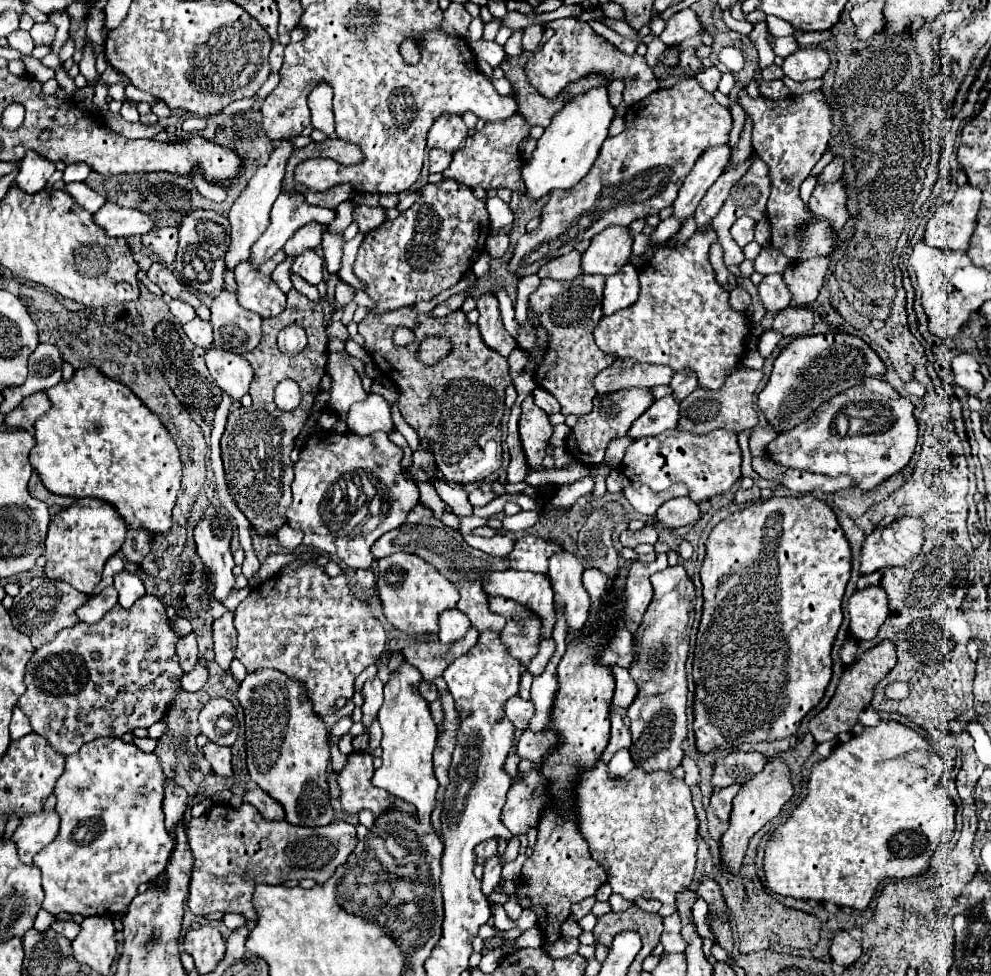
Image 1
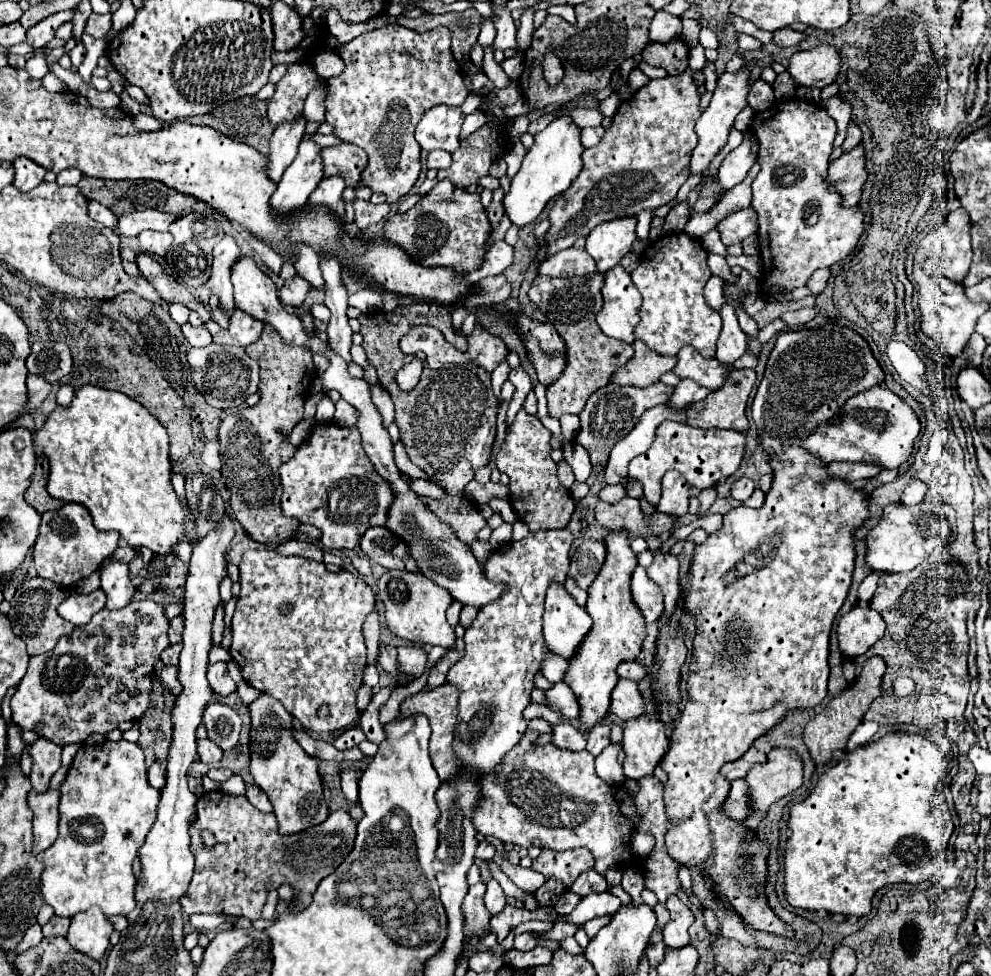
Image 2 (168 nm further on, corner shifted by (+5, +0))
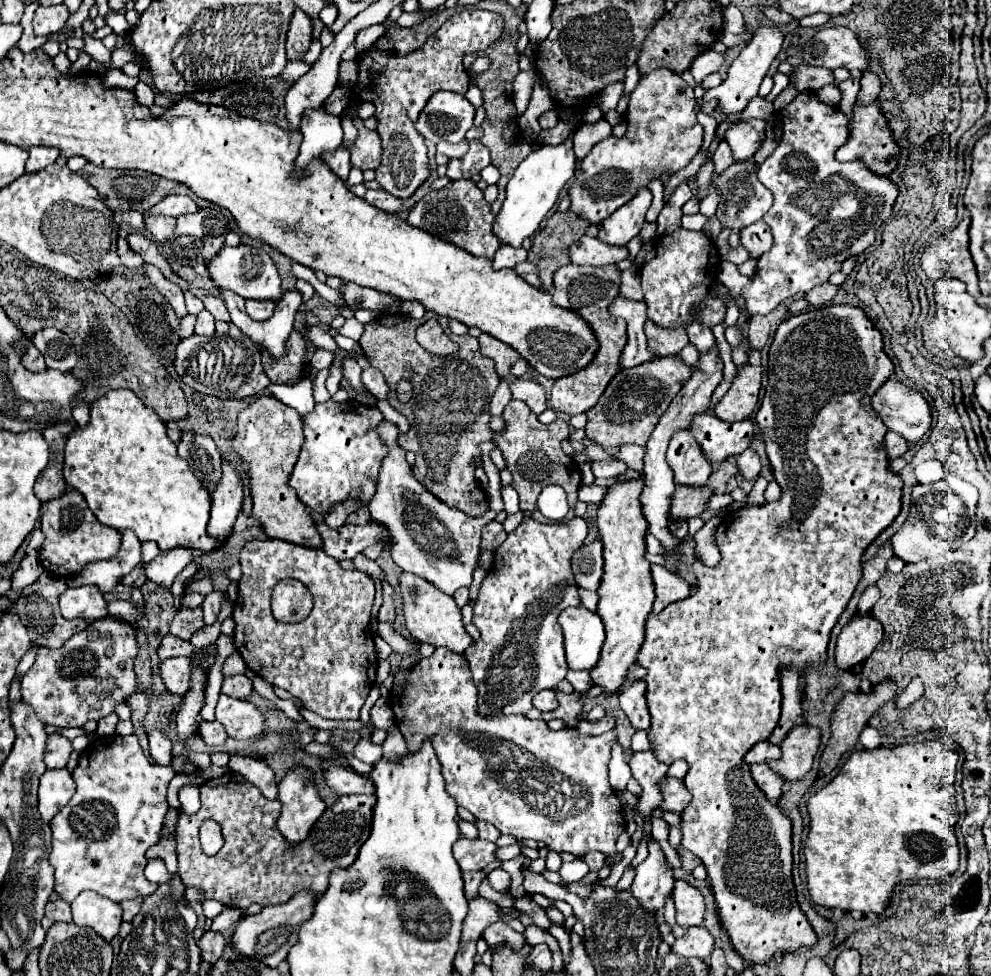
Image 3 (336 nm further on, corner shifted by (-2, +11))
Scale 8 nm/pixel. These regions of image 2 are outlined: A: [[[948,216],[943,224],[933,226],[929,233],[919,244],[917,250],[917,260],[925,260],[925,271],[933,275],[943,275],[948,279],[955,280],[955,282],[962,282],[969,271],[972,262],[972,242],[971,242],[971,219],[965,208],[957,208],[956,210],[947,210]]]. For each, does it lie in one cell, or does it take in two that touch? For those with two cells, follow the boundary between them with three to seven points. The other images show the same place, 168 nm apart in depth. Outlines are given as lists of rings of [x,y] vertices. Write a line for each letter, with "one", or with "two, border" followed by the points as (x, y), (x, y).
A: one

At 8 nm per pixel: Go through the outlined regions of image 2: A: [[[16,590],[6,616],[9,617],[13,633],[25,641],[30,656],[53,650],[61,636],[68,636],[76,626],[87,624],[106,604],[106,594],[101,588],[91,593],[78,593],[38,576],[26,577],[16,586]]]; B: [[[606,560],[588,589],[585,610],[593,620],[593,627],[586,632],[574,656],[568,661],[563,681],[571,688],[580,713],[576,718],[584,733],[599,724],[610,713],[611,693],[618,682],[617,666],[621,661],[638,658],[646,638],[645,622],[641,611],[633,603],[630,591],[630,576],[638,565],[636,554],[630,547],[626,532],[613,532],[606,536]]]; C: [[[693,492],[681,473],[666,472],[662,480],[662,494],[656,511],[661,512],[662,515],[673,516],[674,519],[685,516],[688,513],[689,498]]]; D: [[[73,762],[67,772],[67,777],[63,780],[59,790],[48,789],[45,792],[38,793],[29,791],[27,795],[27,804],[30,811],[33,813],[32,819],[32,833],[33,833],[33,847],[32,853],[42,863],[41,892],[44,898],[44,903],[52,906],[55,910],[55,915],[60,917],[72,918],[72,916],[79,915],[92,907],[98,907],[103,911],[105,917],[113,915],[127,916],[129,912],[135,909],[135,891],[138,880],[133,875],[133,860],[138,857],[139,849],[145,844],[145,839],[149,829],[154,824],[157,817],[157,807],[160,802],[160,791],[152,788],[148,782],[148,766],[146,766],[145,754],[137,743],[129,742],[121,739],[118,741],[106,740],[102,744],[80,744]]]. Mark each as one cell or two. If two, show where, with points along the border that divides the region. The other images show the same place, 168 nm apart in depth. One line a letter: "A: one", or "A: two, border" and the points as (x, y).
A: two, border (71, 591), (56, 608), (56, 611), (75, 626)
B: one
C: one
D: two, border (58, 790), (57, 834), (54, 841), (36, 856)

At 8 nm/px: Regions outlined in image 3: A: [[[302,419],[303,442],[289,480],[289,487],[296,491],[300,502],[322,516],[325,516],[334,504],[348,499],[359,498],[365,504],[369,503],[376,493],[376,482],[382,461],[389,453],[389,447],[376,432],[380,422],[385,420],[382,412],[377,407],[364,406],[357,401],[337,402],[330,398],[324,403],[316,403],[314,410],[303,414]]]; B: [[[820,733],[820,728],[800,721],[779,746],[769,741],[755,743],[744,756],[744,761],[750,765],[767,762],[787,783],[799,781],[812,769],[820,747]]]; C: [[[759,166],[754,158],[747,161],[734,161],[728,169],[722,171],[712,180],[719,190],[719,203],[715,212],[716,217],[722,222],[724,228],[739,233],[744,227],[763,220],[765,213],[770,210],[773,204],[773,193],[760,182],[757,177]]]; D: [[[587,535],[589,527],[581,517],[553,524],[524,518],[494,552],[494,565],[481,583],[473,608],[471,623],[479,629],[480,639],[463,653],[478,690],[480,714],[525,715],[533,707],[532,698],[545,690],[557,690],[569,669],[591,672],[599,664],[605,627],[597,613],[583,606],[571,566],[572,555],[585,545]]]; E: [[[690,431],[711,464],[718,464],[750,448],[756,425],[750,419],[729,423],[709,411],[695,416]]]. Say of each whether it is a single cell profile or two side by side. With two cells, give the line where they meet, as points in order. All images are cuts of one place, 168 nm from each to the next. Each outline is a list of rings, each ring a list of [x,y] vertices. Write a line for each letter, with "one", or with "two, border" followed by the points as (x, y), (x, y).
A: one
B: two, border (779, 745), (781, 756), (766, 761)
C: one
D: two, border (582, 606), (569, 607), (558, 617), (558, 622), (562, 629), (565, 662), (569, 668)
E: one

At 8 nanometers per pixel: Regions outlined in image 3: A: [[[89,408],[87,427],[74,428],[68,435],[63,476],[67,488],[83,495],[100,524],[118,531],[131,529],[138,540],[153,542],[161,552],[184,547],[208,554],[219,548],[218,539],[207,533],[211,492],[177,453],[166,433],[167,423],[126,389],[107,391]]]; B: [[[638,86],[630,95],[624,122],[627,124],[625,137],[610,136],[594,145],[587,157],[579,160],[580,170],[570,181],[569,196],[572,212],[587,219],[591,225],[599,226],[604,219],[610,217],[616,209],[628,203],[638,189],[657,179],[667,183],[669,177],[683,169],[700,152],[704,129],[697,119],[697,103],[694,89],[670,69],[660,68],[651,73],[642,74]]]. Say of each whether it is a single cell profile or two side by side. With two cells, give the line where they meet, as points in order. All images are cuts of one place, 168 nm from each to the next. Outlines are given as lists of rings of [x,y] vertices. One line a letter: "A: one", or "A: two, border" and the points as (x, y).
A: one
B: one

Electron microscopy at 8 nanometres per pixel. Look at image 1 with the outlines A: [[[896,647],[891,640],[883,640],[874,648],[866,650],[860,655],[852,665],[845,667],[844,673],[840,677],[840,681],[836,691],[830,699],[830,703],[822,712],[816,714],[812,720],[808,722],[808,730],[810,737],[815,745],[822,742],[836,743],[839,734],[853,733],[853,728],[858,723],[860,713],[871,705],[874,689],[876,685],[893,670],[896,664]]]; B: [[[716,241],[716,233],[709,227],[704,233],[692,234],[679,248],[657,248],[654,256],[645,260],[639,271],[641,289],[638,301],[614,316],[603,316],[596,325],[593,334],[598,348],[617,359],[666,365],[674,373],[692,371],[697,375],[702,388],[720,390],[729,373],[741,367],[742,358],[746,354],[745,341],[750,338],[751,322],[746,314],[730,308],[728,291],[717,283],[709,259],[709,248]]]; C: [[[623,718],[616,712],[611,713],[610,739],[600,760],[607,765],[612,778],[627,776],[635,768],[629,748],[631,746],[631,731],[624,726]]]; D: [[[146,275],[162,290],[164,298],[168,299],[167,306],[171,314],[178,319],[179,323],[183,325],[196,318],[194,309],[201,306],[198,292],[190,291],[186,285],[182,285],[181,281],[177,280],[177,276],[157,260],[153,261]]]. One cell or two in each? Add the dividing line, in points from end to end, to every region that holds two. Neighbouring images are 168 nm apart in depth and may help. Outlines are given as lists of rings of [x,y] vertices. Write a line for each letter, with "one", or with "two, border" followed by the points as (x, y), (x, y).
A: one
B: one
C: two, border (628, 749), (621, 748), (617, 751), (607, 762), (607, 765)
D: two, border (168, 299), (182, 299), (194, 308)

